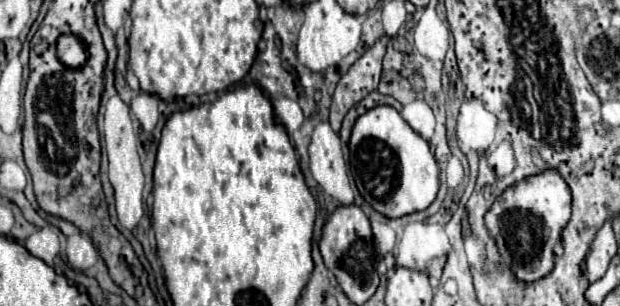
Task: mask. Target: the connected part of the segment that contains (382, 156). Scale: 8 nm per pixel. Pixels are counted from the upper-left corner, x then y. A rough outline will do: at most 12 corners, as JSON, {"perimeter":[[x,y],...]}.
{"perimeter":[[397,109],[355,121],[355,185],[395,219],[437,197],[429,143]]}

